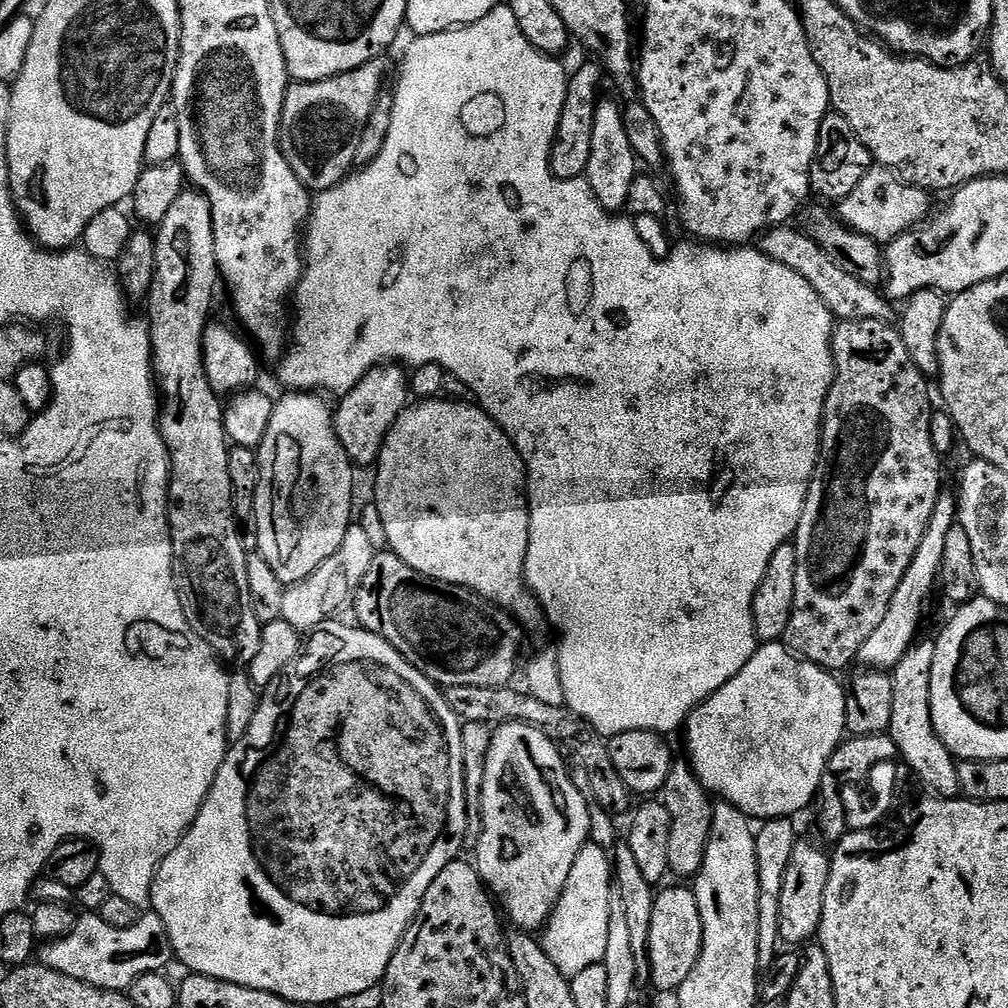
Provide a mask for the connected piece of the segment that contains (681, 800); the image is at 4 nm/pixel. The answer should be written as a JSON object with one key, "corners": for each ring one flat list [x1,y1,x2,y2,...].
{"corners":[[673,763,662,789,662,802,666,806,666,810,670,810,670,822,672,823,670,854,668,855,669,873,673,877,676,875,694,878,700,873,700,867,706,854,706,842,710,838,714,804,710,799,710,793,700,785,700,779,692,772,691,764]]}

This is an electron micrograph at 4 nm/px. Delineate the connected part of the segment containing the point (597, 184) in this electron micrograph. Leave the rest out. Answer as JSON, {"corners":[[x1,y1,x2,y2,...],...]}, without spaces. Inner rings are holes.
{"corners":[[601,98,595,110,594,139,590,142,590,166,586,173,590,190,594,190,596,200,605,212,620,214,628,207,630,188,634,186,637,175,638,161,634,146,630,146,630,134,626,134,621,105]]}

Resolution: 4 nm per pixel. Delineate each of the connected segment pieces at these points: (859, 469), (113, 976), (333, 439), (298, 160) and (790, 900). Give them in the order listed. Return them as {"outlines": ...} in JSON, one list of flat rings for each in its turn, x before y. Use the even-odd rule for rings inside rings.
{"outlines":[[[850,320,837,323,832,334,832,357,836,363,836,377,832,380,828,391,828,401,824,403,820,460,816,463,816,472,812,475,812,483,808,486,804,513,794,537,798,554,798,570,794,578,794,611,783,643,801,660,808,660,812,664,817,664,819,668,826,668,836,674,839,673,839,668,846,667,851,660,855,661,859,657,866,638,874,634,874,630,882,623,886,610,890,610,890,600,894,598,894,592,898,590,906,570,910,570,914,554,918,554,918,546,922,543,926,528,930,526,930,516,934,514,934,506,942,491,940,485,942,458,934,450,934,442,930,438,934,405,928,397,929,381,918,370,918,366,914,366,914,358,910,358,910,354,906,351,906,342,902,342,899,331,891,323,882,320]],[[149,911,141,915,140,921,130,930,118,930,102,922,99,914,84,914,79,917,70,930,57,940,47,941,39,949,39,963,50,970,58,970,58,974,70,974,70,978,78,978,78,982,93,984,111,992,124,992,142,974,164,972,168,963,173,963,172,943,166,934,166,926,158,914]],[[292,392,284,395,288,396,275,401,272,417,270,418,270,426,266,426,266,438,262,438,258,449,260,458,260,485,258,486,258,494,256,495,254,525,256,524,255,547,262,554,262,558,266,558,266,562,270,564,270,570,274,570,274,574,278,576,281,582,286,586,291,586,303,582,310,574,314,574,314,570,318,570,318,566,322,566,322,562,329,560,338,550,338,546,342,546,342,538,346,538,346,530,354,520,354,517,352,517,352,471,354,471,354,465,348,459,346,450,342,450,342,442,338,442,334,412,330,404,328,408,327,402,324,401,327,399,323,395,310,392]],[[383,59,372,60,349,72,338,74,329,80,319,80,309,84,293,83,284,99,282,122,280,123,280,149,290,162,290,170,313,193,329,192,343,180,347,180,355,165,358,142,362,139,364,127,370,122,371,111,378,102,380,93,385,91]],[[804,838,797,839,790,866,786,866,786,879,782,882,782,906,778,910,778,930,785,945,807,945,819,933,822,902,831,869,832,861,827,851,824,853,816,844,807,844]]]}

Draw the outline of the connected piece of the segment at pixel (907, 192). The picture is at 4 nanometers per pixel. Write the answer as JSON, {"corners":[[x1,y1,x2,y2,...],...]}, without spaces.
{"corners":[[873,166,868,169,862,182,858,182,858,186,854,186,854,190,850,190,850,194,846,194,846,198,839,201,838,215,847,228,854,229,881,246,887,246,899,236,921,227,929,219,931,199,933,197,925,189,915,188,897,178,889,169]]}

